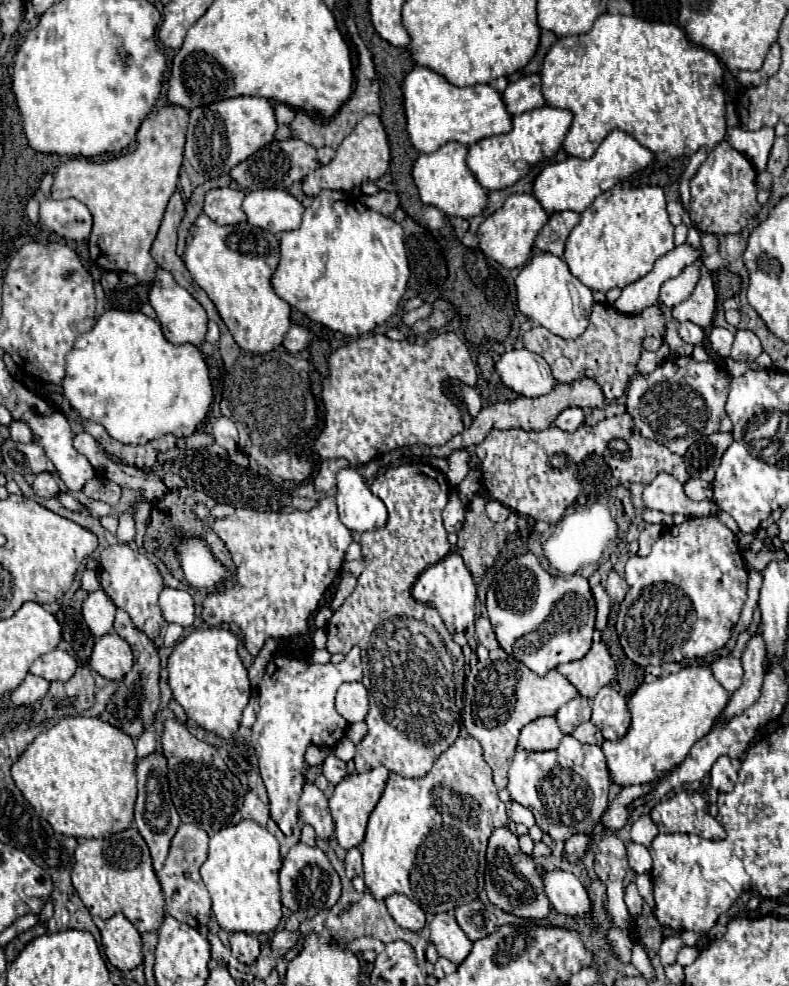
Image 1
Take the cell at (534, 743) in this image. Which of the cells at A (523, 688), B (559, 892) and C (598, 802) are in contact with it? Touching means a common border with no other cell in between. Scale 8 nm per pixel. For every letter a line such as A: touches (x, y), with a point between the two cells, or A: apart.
A: touches (528, 723)
B: apart
C: touches (541, 750)

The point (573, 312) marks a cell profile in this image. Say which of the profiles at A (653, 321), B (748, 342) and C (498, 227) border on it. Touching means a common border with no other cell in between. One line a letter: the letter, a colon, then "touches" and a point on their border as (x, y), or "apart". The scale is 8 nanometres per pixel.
A: touches (564, 337)
B: apart
C: touches (528, 260)

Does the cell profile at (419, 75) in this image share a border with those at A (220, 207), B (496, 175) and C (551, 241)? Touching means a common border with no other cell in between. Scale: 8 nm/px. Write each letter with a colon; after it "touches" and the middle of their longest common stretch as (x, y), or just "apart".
A: apart
B: touches (493, 135)
C: apart

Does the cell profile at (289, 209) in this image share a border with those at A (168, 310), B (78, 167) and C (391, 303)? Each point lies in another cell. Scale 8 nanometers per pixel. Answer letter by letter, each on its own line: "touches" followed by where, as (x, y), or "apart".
A: apart
B: apart
C: touches (297, 227)

